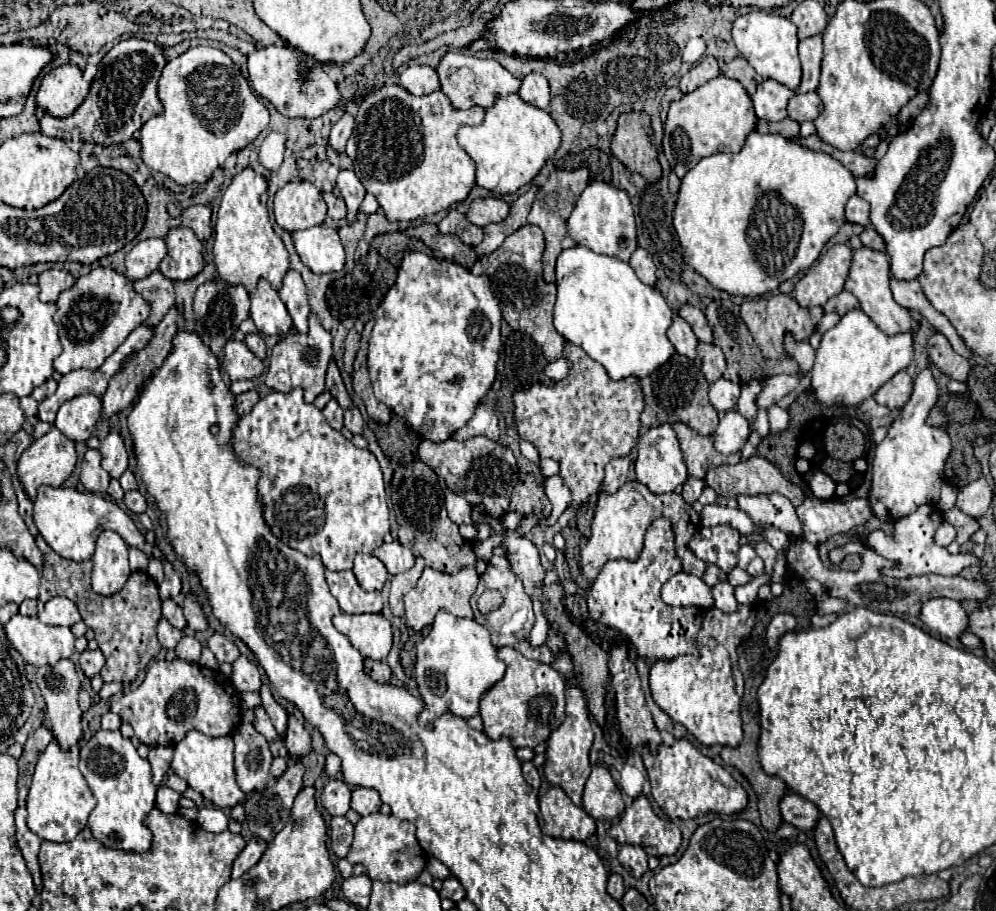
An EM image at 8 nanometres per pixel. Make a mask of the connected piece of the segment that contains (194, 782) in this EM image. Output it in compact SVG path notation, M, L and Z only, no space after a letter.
M188 731L188 735L174 747L174 759L172 759L172 771L186 779L186 783L200 791L206 801L210 801L216 807L228 809L236 803L244 801L244 793L236 783L234 775L234 741L230 735L226 737L206 737L200 731Z

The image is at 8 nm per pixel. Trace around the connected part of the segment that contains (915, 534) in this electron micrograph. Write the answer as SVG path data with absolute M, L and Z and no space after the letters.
M922 505L918 507L912 515L902 517L900 521L894 523L894 535L884 533L884 531L874 531L868 537L868 545L880 553L882 557L890 559L896 563L894 569L902 571L902 577L914 577L914 575L926 575L926 573L936 573L936 575L958 575L962 569L980 565L980 559L972 553L958 553L950 555L944 547L934 543L934 533L940 527L940 511L932 505Z

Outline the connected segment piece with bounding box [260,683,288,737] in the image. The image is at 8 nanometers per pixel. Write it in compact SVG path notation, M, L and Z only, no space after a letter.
M262 683L262 687L260 687L260 697L262 697L262 707L264 707L266 713L270 715L276 731L280 733L280 737L284 737L284 733L286 733L286 723L288 723L288 713L286 713L286 709L274 699L272 689L270 689L266 683Z

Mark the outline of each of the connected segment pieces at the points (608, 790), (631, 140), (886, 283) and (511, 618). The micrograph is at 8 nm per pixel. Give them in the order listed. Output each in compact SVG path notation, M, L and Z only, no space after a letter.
M594 767L582 795L582 807L592 819L616 819L624 811L624 801L608 767Z
M644 111L620 115L610 149L626 165L626 169L640 173L646 181L656 183L660 179L662 169L654 147L654 133L650 117Z
M862 247L854 253L852 259L852 267L850 267L850 275L846 281L848 291L852 291L852 295L856 295L856 299L860 301L860 309L878 325L878 329L882 329L886 335L898 335L898 333L912 333L912 315L906 307L898 305L892 297L890 291L890 263L886 253L880 251L872 251L868 247Z
M494 555L494 557L488 561L488 569L486 569L486 573L480 577L480 583L478 583L476 593L486 591L486 589L496 589L496 591L500 591L502 597L504 597L502 607L496 609L496 611L492 611L492 613L488 613L488 615L482 615L482 613L478 611L478 607L474 609L474 615L476 615L474 619L490 631L490 635L492 635L492 645L494 645L496 649L500 649L500 647L512 647L512 649L520 651L520 653L522 653L524 657L528 657L528 659L536 659L536 661L540 661L540 663L550 663L550 661L552 661L552 655L550 655L550 649L548 649L546 645L540 645L540 647L534 649L534 647L530 647L530 643L528 643L528 635L530 635L530 629L532 629L532 625L534 625L532 601L530 601L530 597L526 595L522 583L510 573L508 561L506 561L504 557Z

